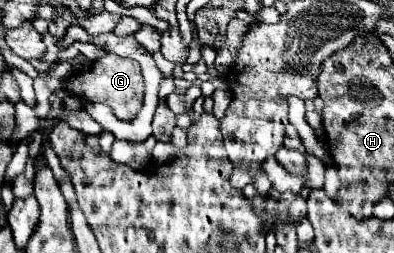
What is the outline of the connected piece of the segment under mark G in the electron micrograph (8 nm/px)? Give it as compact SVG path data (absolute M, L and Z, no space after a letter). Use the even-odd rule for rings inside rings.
M107 53L105 57L93 61L93 65L87 73L71 75L63 85L69 93L73 93L85 101L101 101L101 103L109 105L113 109L113 113L117 115L117 119L123 119L123 121L135 119L137 111L143 105L143 75L141 75L139 63L133 59L119 57L115 53Z

